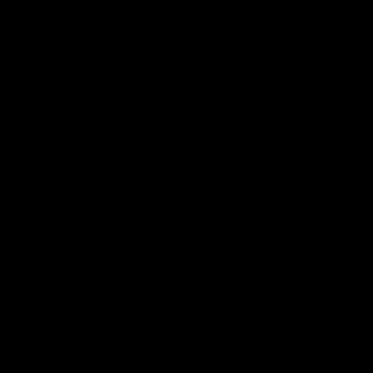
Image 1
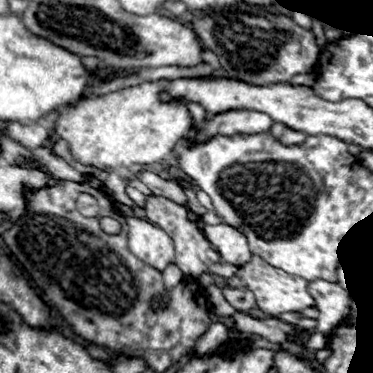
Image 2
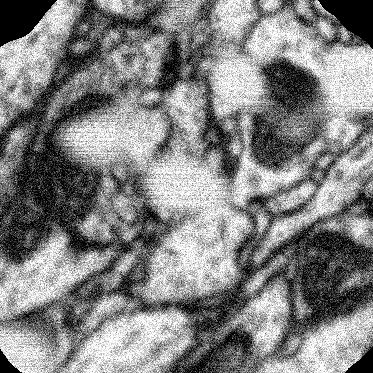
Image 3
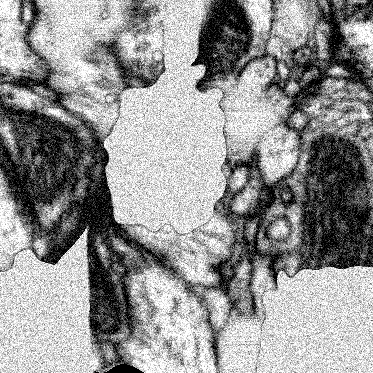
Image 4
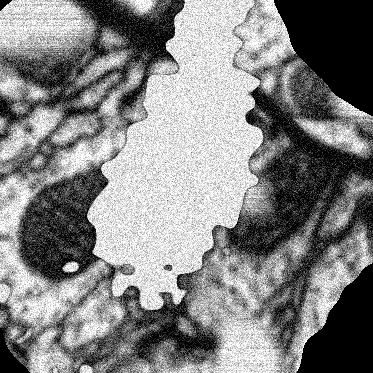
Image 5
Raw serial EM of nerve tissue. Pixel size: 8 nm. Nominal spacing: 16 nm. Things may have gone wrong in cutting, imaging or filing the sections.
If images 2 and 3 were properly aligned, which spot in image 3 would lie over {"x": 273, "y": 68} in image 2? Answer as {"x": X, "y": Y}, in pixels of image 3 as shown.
{"x": 341, "y": 230}

